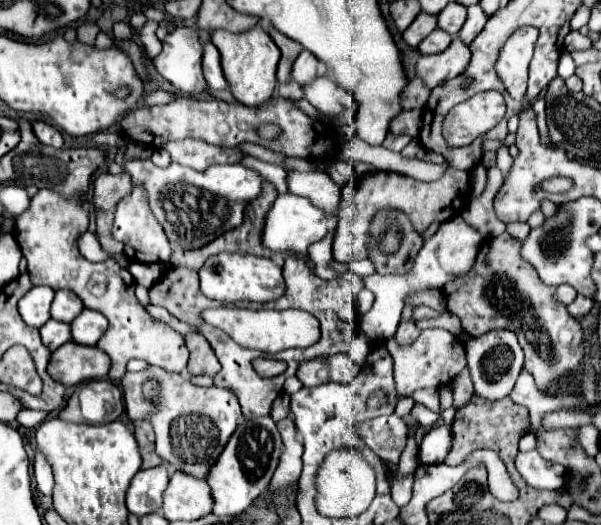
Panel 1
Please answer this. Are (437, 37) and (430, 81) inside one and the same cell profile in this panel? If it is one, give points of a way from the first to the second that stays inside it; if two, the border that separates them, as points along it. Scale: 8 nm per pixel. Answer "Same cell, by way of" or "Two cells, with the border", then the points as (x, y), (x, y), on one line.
Two cells, with the border (420, 55), (428, 56), (433, 54), (439, 54), (439, 52), (443, 52), (443, 50), (446, 50), (451, 45), (451, 42), (454, 40), (454, 37)

